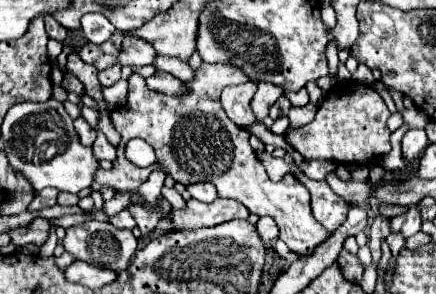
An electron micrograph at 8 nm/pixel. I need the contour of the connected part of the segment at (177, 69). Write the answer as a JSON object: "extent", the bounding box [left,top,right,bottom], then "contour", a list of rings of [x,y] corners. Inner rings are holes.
{"extent":[154,56,194,82],"contour":[[[157,56],[154,65],[162,71],[172,74],[182,82],[191,81],[194,72],[188,63],[180,61],[177,57]]]}

